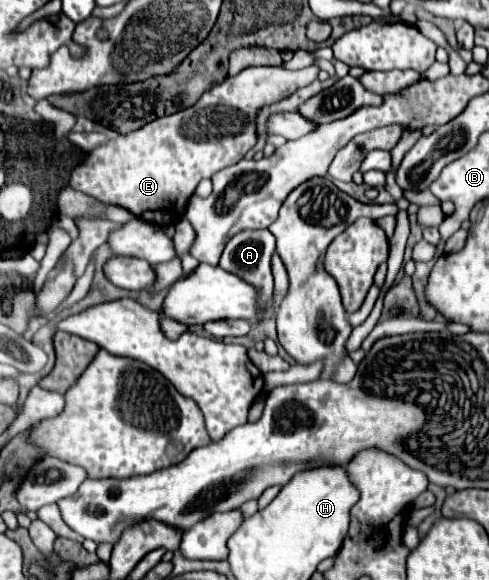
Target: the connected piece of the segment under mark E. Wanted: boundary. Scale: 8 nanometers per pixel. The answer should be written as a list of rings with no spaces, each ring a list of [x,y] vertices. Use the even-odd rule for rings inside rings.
[[[250,66],[245,68],[236,76],[228,76],[222,84],[216,84],[214,88],[210,88],[206,94],[200,96],[200,100],[198,100],[194,106],[190,106],[190,108],[186,108],[186,110],[180,110],[180,112],[176,112],[176,114],[172,114],[172,116],[158,118],[156,122],[146,124],[144,128],[140,128],[140,130],[136,130],[136,132],[130,132],[130,134],[126,134],[126,136],[118,136],[116,140],[110,140],[108,144],[94,148],[94,150],[88,154],[88,158],[86,158],[80,166],[76,166],[76,168],[72,170],[70,186],[72,186],[74,190],[78,190],[78,192],[84,192],[84,194],[88,194],[88,196],[94,196],[96,200],[106,202],[106,204],[122,206],[122,208],[130,210],[134,216],[138,216],[138,218],[142,218],[142,220],[146,220],[146,222],[174,224],[174,222],[184,214],[184,210],[186,210],[186,202],[188,202],[188,198],[194,194],[194,190],[196,190],[196,186],[198,186],[200,180],[204,180],[204,178],[212,178],[212,176],[214,176],[216,172],[220,172],[222,168],[234,166],[234,164],[240,162],[240,160],[244,158],[244,154],[256,144],[256,124],[254,124],[256,110],[262,108],[262,106],[266,106],[266,104],[272,104],[272,102],[276,102],[276,100],[280,100],[280,98],[284,98],[284,96],[288,96],[288,94],[292,94],[292,92],[298,90],[300,86],[310,84],[316,76],[318,76],[318,68],[316,68],[316,66],[308,66],[308,68],[304,68],[304,70],[284,70],[284,68],[272,68],[272,66]],[[174,208],[176,208],[176,220],[164,220],[164,214],[166,214],[166,212],[172,212]]]

